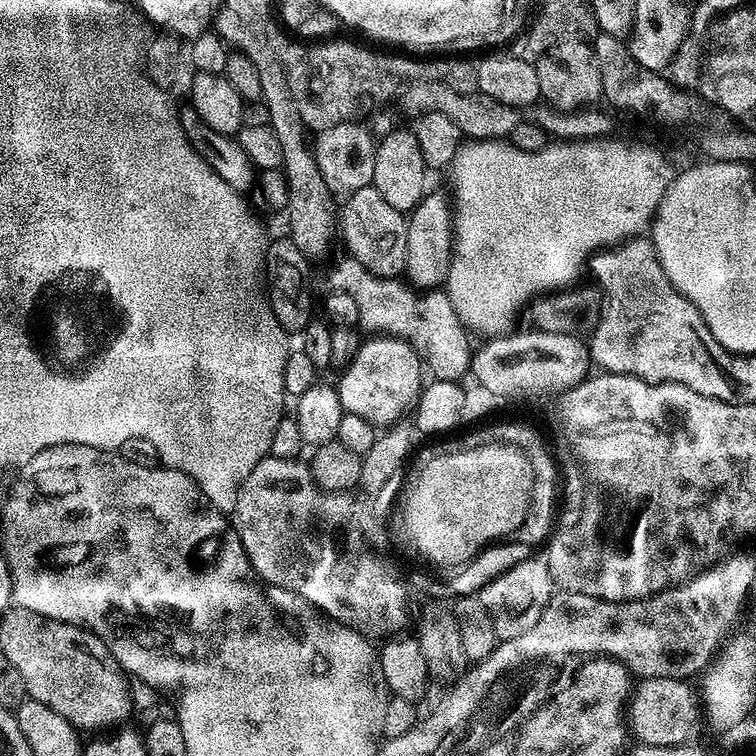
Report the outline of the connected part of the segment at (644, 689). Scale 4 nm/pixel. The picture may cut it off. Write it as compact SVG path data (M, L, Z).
M674 678L641 679L630 696L631 735L633 737L636 735L640 744L650 746L678 746L695 741L696 731L700 728L700 716L702 720L702 700L697 689L695 692L690 685L688 680L675 680Z

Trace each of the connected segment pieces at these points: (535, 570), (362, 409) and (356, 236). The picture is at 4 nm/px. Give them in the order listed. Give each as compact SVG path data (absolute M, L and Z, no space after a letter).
M532 554L525 561L518 562L502 574L498 574L488 585L480 589L478 595L482 606L486 606L486 614L490 614L490 622L494 622L494 630L500 640L518 638L525 630L530 630L534 622L538 622L542 610L546 610L546 602L550 602L554 591L554 581L547 569L545 557Z
M376 334L361 343L352 358L343 365L340 384L335 385L345 412L358 414L366 422L389 426L401 419L404 407L411 405L422 390L422 358L408 341L389 334Z
M374 187L354 190L338 208L338 236L348 247L347 255L366 270L379 276L399 277L406 269L406 234L408 222L405 213L394 210Z

